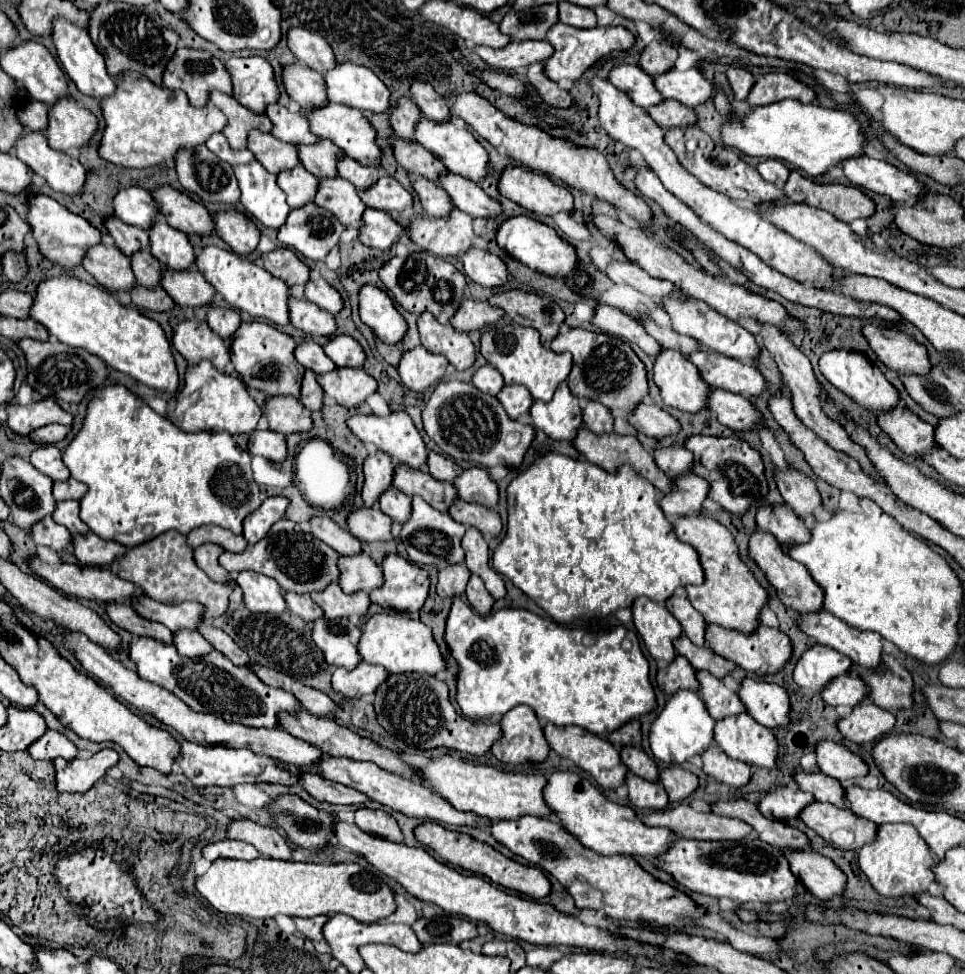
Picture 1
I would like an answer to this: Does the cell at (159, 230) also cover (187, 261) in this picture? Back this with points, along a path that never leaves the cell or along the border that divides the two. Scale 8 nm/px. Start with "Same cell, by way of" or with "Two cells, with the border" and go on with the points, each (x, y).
Same cell, by way of (170, 244), (183, 262)

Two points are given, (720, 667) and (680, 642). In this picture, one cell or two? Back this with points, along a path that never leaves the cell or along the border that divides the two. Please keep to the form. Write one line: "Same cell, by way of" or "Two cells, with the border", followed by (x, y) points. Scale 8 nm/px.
Same cell, by way of (701, 655)

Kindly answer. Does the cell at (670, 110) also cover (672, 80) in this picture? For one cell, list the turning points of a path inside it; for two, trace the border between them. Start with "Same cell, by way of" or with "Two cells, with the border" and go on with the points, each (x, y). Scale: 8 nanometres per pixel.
Two cells, with the border (665, 99), (674, 99), (675, 101), (678, 101), (679, 103), (686, 105), (687, 107), (693, 108)

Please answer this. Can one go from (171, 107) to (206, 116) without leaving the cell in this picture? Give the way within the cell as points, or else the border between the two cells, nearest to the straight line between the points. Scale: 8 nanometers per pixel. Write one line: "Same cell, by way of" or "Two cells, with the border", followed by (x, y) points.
Same cell, by way of (177, 118), (194, 126)

